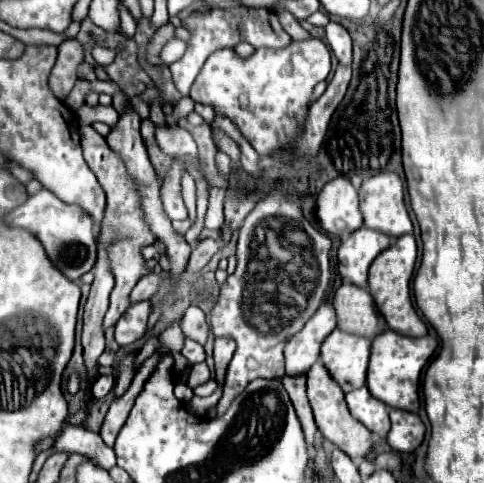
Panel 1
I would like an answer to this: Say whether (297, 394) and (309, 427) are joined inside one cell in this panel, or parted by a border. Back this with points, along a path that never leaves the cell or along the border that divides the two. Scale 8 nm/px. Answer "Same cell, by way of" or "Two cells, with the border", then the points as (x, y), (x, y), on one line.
Same cell, by way of (302, 411)

